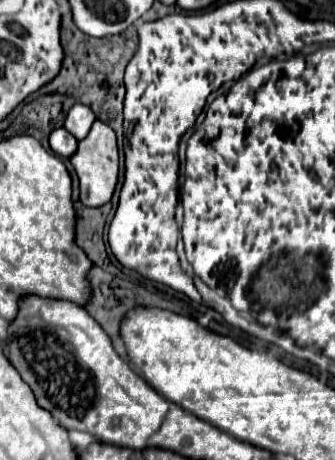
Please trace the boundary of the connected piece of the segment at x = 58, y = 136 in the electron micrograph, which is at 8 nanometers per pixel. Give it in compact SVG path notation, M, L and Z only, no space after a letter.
M57 128L51 132L49 136L49 144L51 144L51 150L59 156L65 156L65 158L71 158L77 150L77 138L71 136L65 128Z

